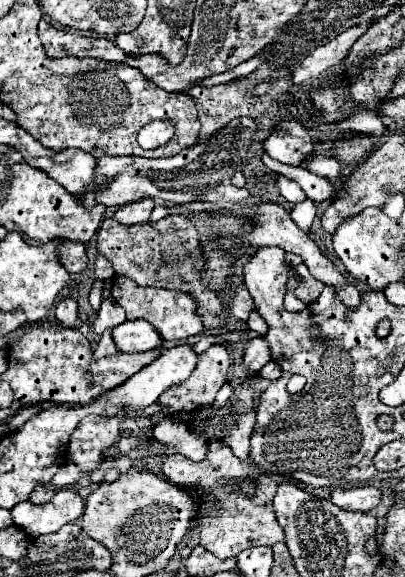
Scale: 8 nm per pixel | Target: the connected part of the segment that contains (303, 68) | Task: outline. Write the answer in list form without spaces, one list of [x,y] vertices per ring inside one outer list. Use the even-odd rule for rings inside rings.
[[[374,19],[364,21],[364,23],[360,23],[360,25],[344,31],[342,35],[338,35],[334,41],[318,47],[312,55],[306,57],[306,61],[302,65],[298,65],[298,69],[294,69],[292,81],[296,85],[300,85],[304,81],[320,77],[326,69],[340,65],[348,57],[354,41],[358,41],[358,37],[362,37],[362,33],[366,33],[372,23],[374,23]]]

